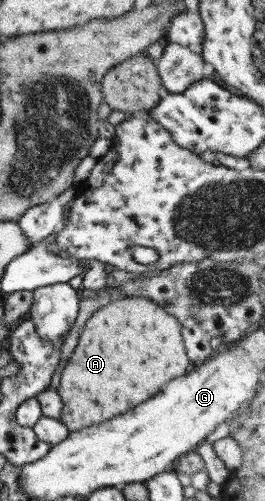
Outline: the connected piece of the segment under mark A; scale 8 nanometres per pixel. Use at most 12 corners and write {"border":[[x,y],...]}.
{"border":[[145,298],[86,321],[60,372],[68,433],[154,396],[192,365]]}

